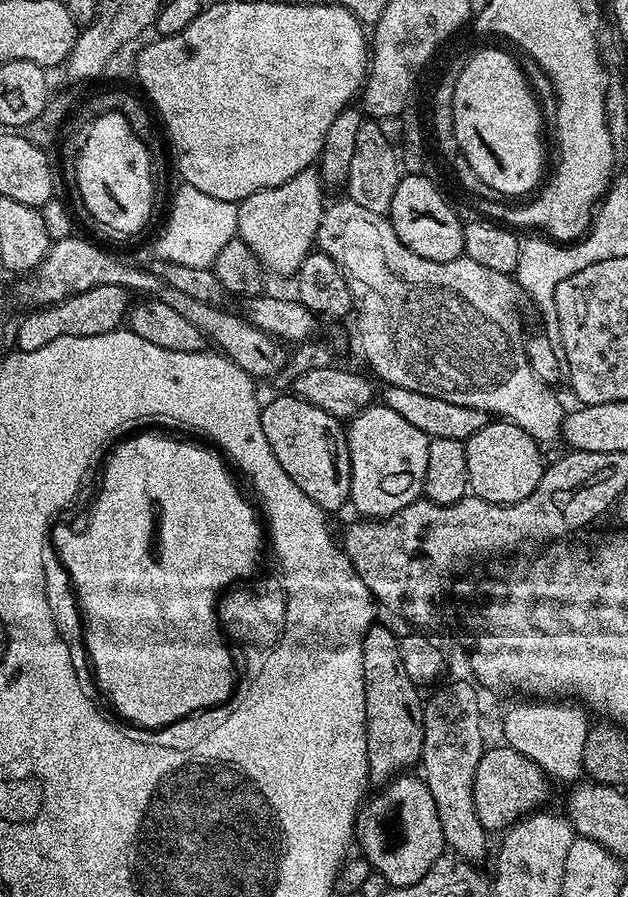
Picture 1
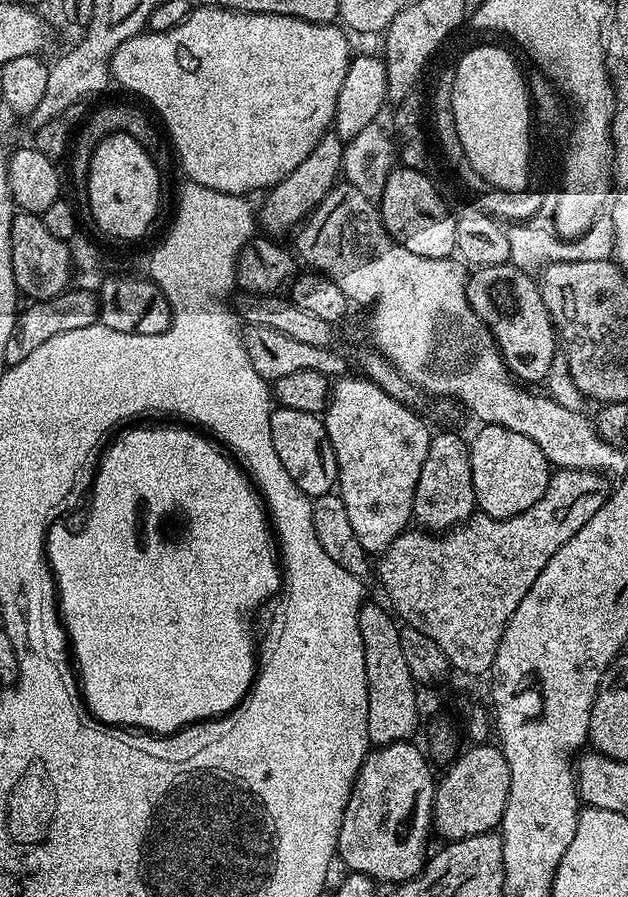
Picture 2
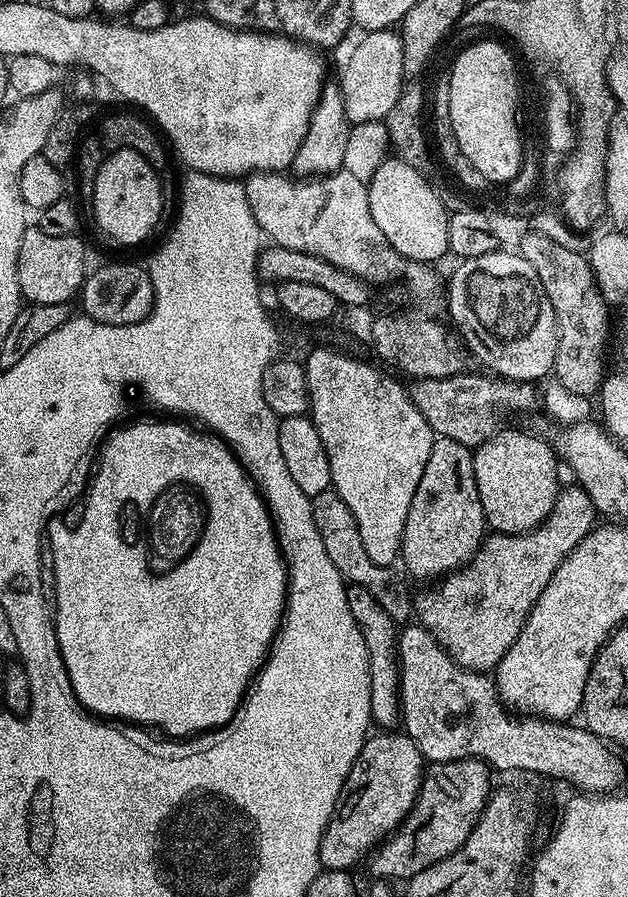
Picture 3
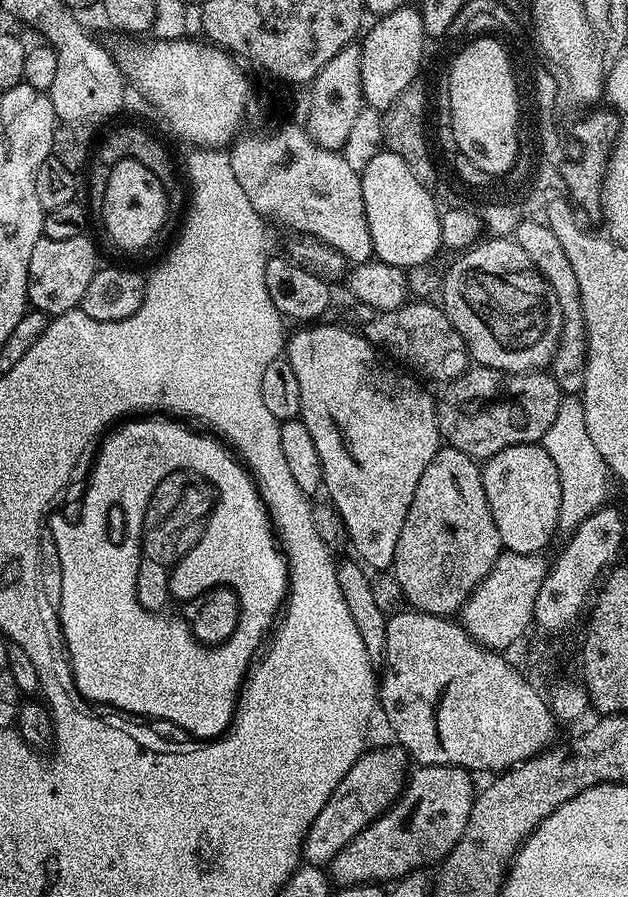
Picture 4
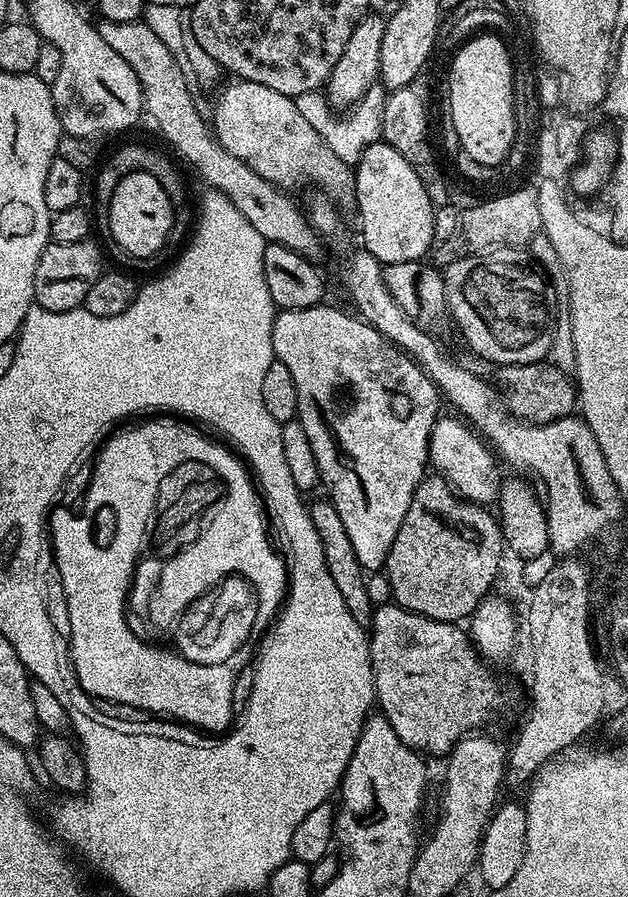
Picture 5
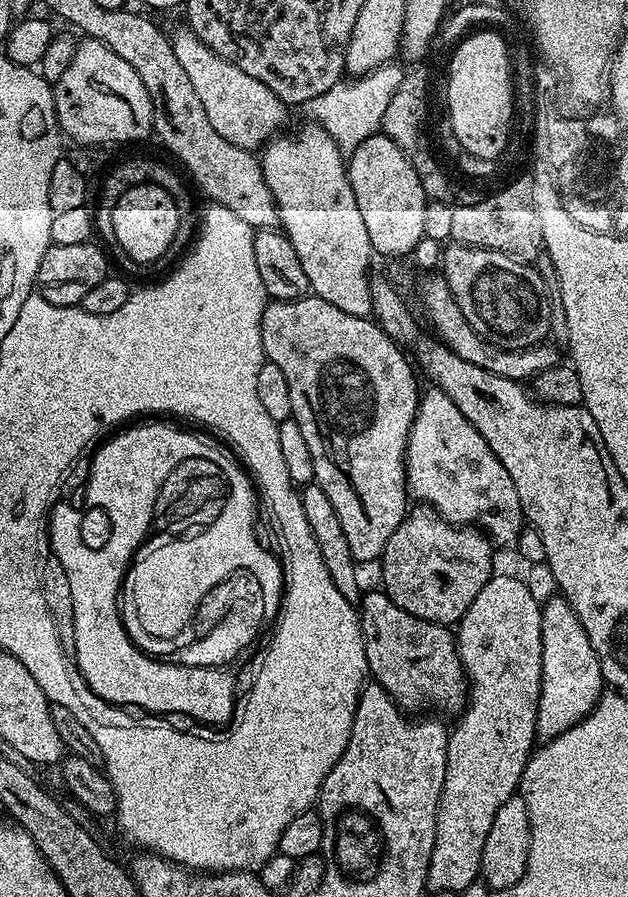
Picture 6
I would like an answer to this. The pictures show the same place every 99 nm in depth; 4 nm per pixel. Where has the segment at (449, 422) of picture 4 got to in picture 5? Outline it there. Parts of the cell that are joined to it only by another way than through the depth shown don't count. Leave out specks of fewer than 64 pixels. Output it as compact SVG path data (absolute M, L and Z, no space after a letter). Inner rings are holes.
M547 359L533 364L509 364L501 367L498 392L502 403L517 420L528 424L549 424L573 415L578 408L576 381L569 373L558 370Z

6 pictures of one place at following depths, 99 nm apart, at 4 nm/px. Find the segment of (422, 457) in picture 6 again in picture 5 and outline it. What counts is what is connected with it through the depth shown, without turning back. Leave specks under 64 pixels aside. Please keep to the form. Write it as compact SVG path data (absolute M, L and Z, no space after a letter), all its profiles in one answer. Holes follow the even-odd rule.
M437 419L432 427L432 437L428 443L431 467L443 476L463 499L481 506L495 505L502 483L502 475L500 476L499 470L496 469L497 457L490 451L489 445L463 419L444 419Z

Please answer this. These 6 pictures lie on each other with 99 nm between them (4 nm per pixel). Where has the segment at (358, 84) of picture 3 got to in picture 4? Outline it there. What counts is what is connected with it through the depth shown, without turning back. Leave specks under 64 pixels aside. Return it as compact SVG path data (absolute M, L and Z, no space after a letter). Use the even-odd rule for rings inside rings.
M409 6L393 12L385 12L372 29L362 36L362 94L369 108L389 108L411 84L417 83L420 63L424 60L424 17L419 7Z

